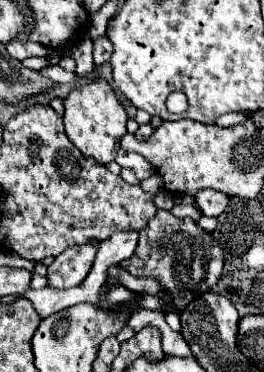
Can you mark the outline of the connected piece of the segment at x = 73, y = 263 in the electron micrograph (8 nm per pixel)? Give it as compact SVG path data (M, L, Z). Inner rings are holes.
M72 246L48 266L48 286L50 288L72 288L82 284L92 268L92 258L96 256L96 246Z

